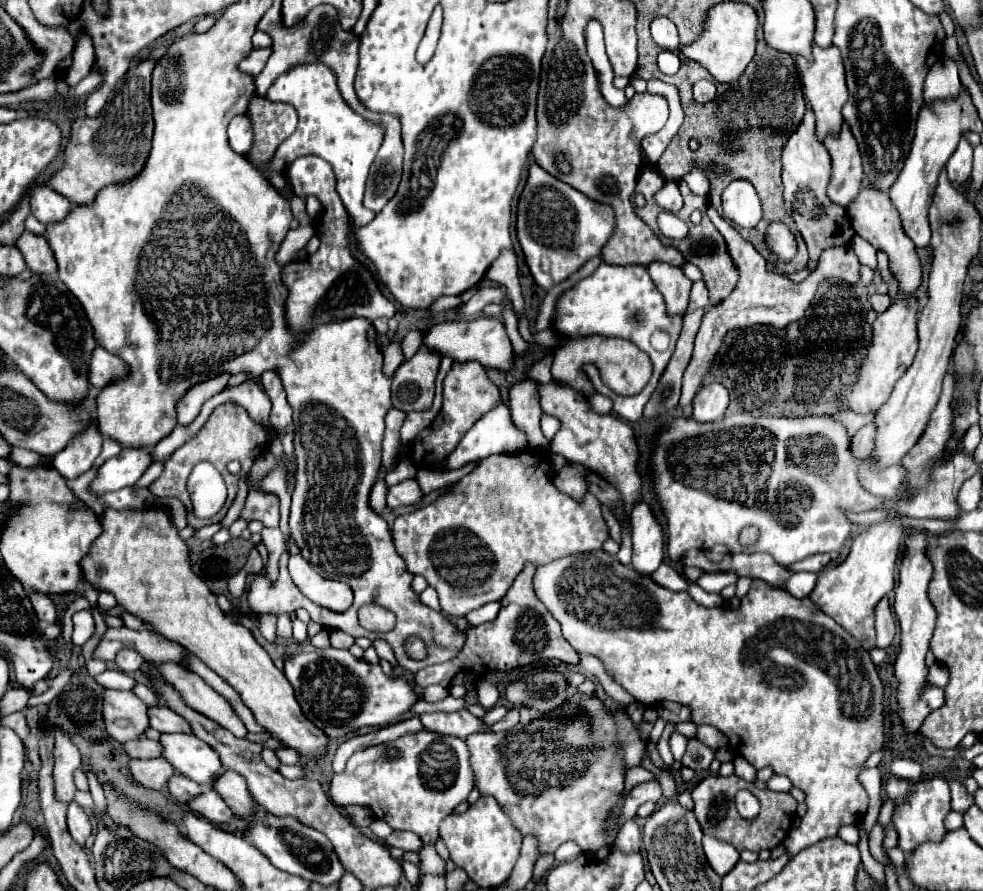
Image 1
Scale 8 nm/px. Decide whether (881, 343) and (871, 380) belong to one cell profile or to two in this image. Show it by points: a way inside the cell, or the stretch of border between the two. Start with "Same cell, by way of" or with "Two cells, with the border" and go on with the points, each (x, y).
Same cell, by way of (879, 362)

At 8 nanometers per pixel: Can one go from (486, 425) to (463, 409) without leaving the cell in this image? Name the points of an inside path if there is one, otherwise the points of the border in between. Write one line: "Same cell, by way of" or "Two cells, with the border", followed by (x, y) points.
Two cells, with the border (432, 468), (435, 462), (443, 461), (456, 449), (464, 435), (476, 424), (479, 416), (497, 407), (497, 404), (503, 398)

